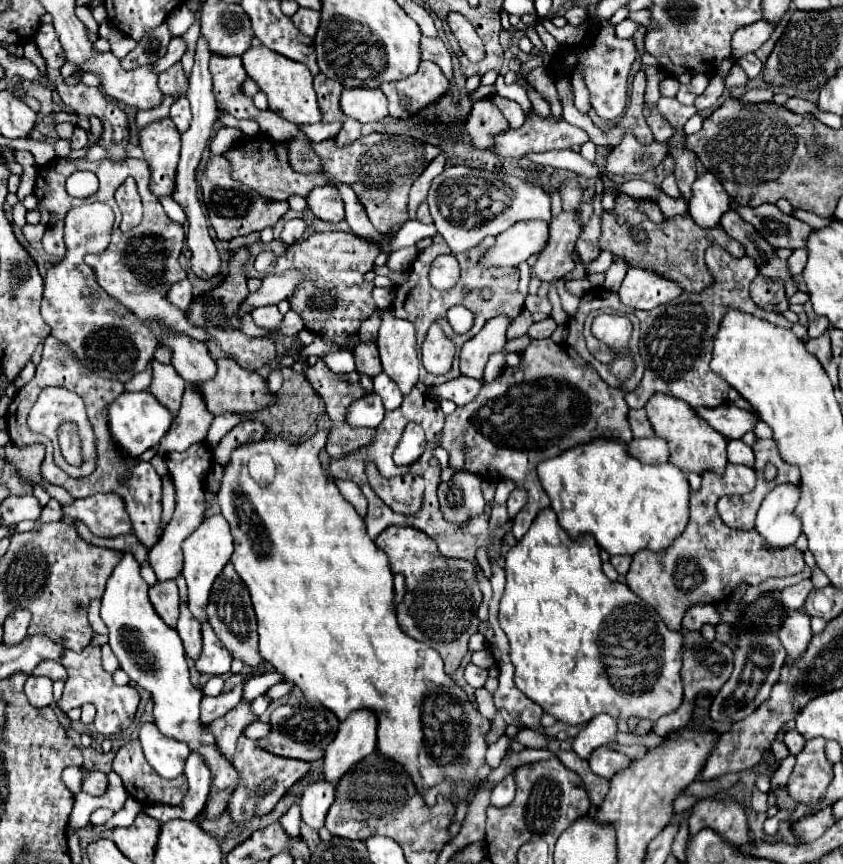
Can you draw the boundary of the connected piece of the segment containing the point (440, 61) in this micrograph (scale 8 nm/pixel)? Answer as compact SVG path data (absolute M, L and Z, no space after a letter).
M422 35L422 59L434 61L448 79L452 77L452 55L440 37Z

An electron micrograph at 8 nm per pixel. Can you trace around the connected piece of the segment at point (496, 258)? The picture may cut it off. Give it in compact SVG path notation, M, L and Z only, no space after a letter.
M520 221L518 225L512 225L504 233L496 237L496 243L480 257L482 267L518 267L522 261L526 261L530 255L538 253L548 239L548 223L544 221Z

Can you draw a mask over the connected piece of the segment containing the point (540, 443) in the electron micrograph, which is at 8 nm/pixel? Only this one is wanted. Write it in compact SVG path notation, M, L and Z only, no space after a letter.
M530 339L528 347L520 353L520 357L522 357L522 361L520 361L522 367L520 365L514 369L506 367L492 383L486 383L482 387L482 391L478 393L478 397L474 401L470 401L468 405L456 407L456 411L446 417L446 423L444 423L444 429L442 429L438 442L438 447L449 452L448 463L456 473L470 471L470 473L486 477L486 479L512 481L518 489L526 489L528 503L514 517L512 533L516 539L524 537L524 533L528 531L528 527L532 525L532 521L540 509L550 507L550 499L544 493L544 489L536 477L536 465L540 461L560 455L562 451L566 451L574 445L588 443L598 437L614 437L614 439L622 439L626 443L632 441L632 429L630 429L630 421L628 421L630 407L624 401L624 397L626 397L624 393L632 391L640 383L642 371L644 371L644 363L638 357L636 375L628 383L624 383L620 389L610 387L598 375L598 371L574 351L574 347L570 347L570 345L562 347L562 343L554 343L552 339Z

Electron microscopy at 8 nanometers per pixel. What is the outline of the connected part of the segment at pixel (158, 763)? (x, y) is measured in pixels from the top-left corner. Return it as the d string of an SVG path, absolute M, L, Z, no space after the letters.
M154 721L142 723L138 739L142 743L148 763L152 765L152 769L158 775L162 775L166 779L174 779L184 773L184 763L186 763L190 749L186 749L186 745L182 745L182 741L170 741L168 737L162 737L162 733L160 733L160 729L156 729Z

